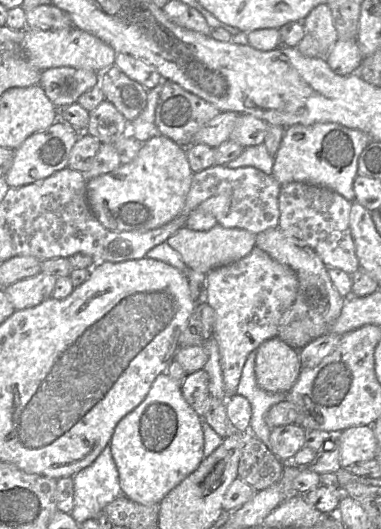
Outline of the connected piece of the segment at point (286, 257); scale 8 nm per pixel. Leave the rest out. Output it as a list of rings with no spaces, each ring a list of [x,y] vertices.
[[[276,227],[258,233],[256,246],[274,260],[289,266],[297,274],[299,283],[297,296],[293,304],[283,313],[276,337],[299,351],[330,330],[340,316],[345,298],[334,287],[321,258],[303,241]]]

